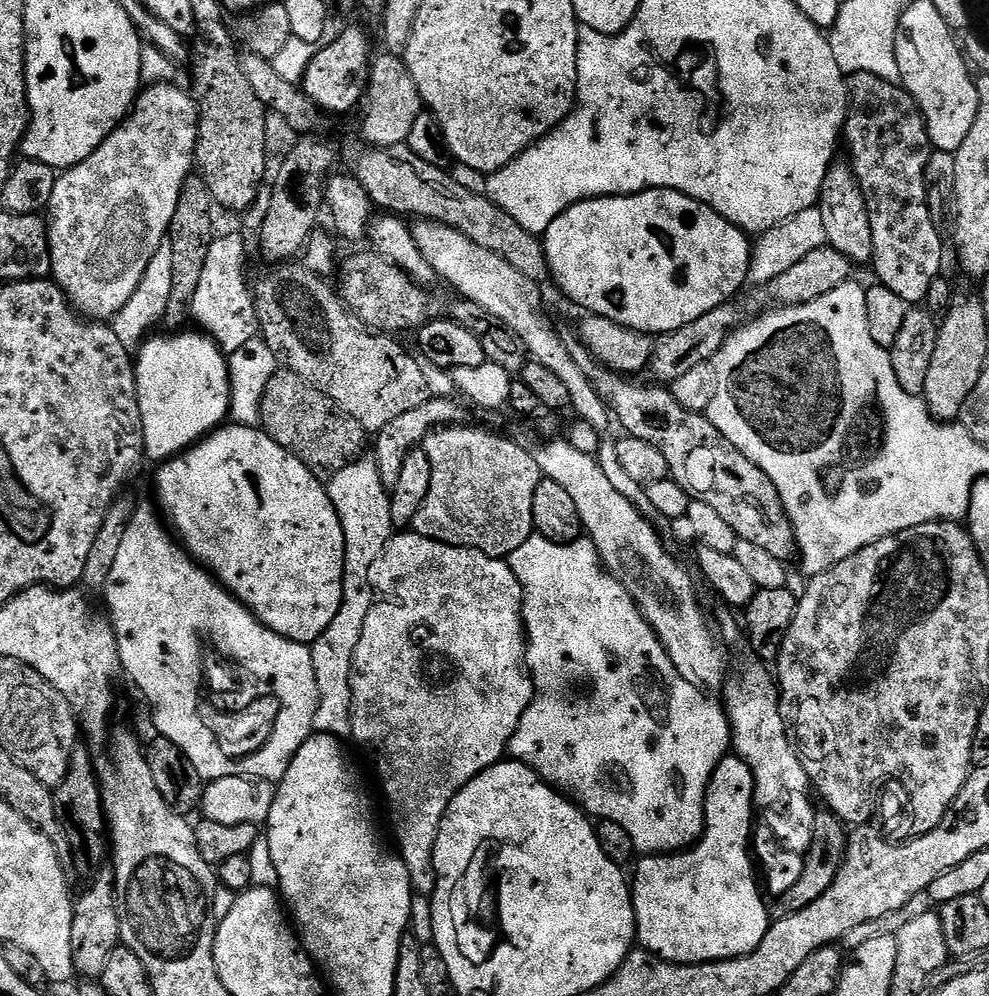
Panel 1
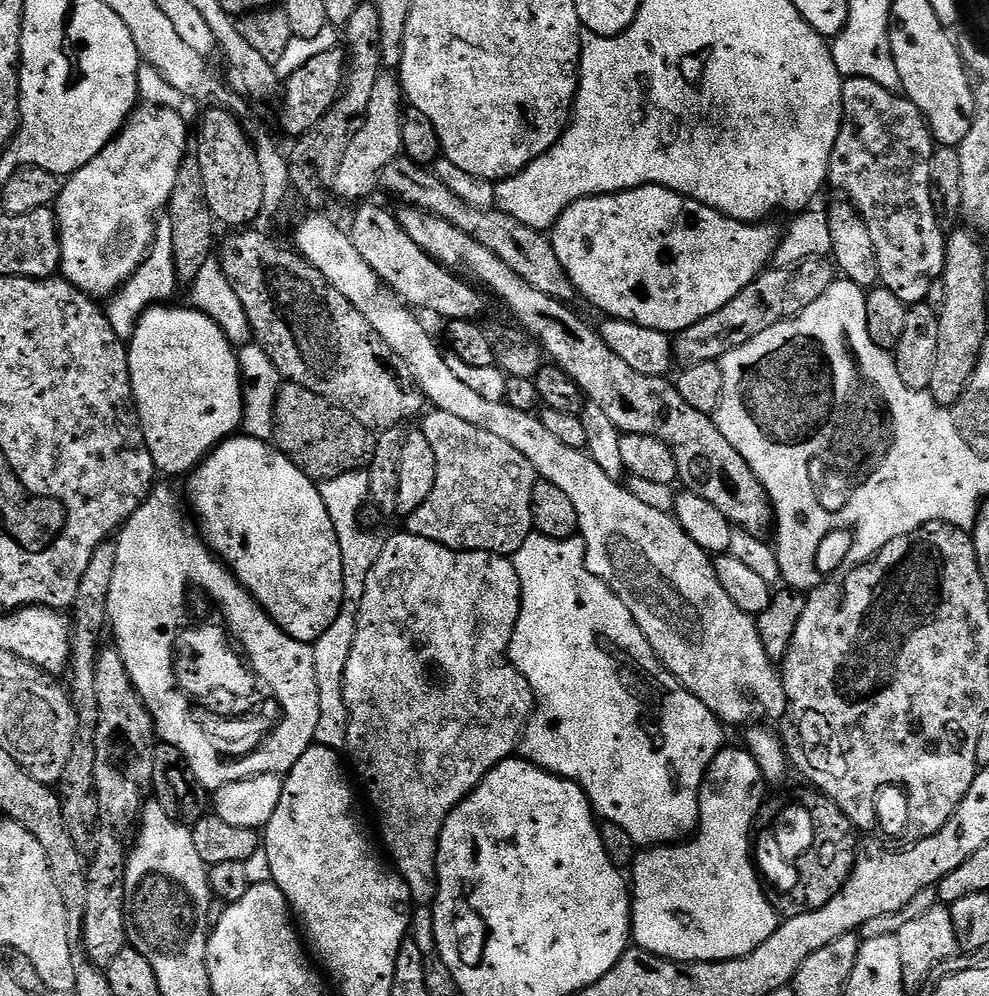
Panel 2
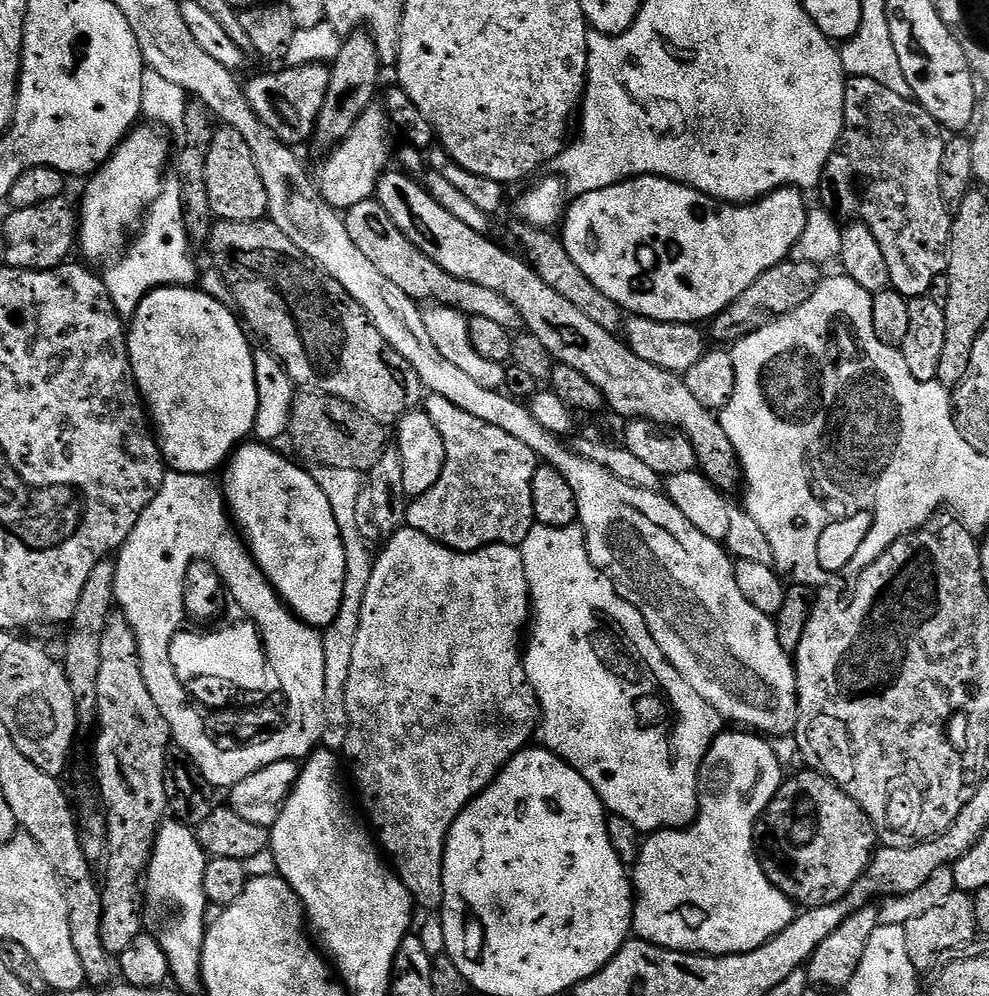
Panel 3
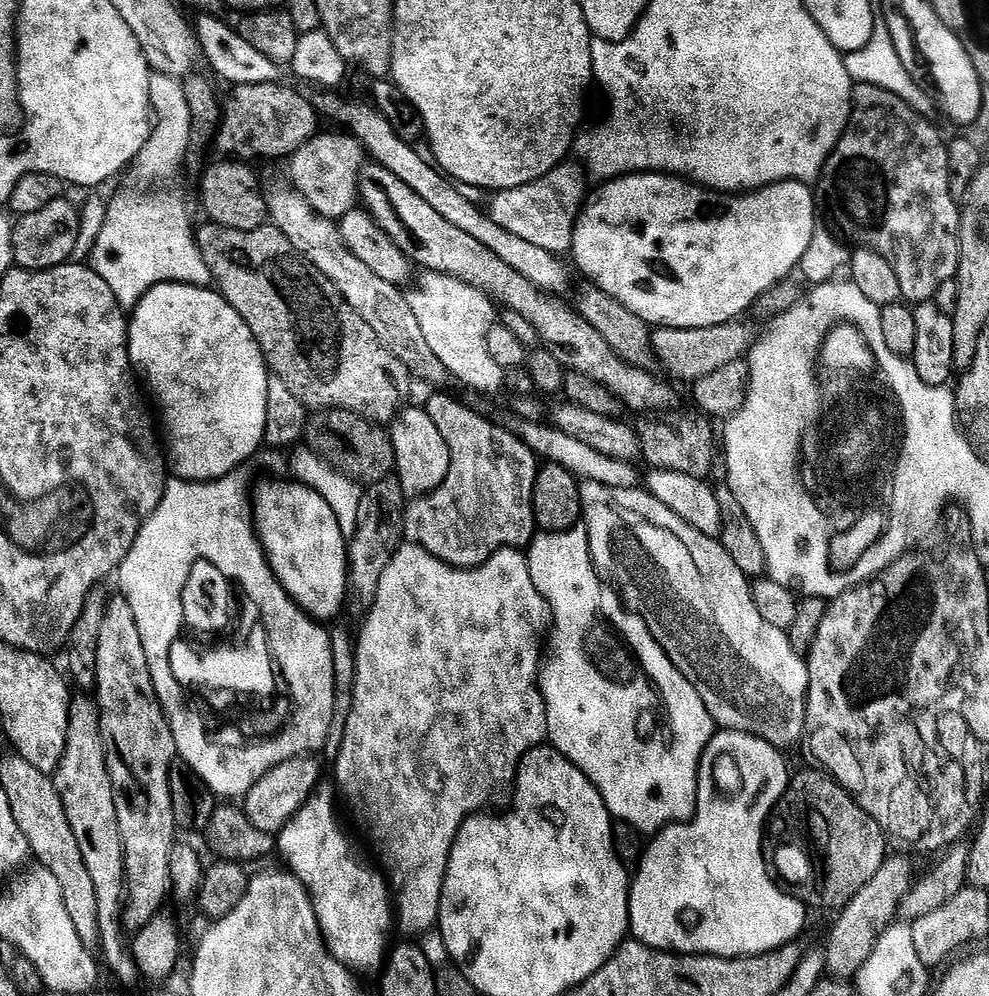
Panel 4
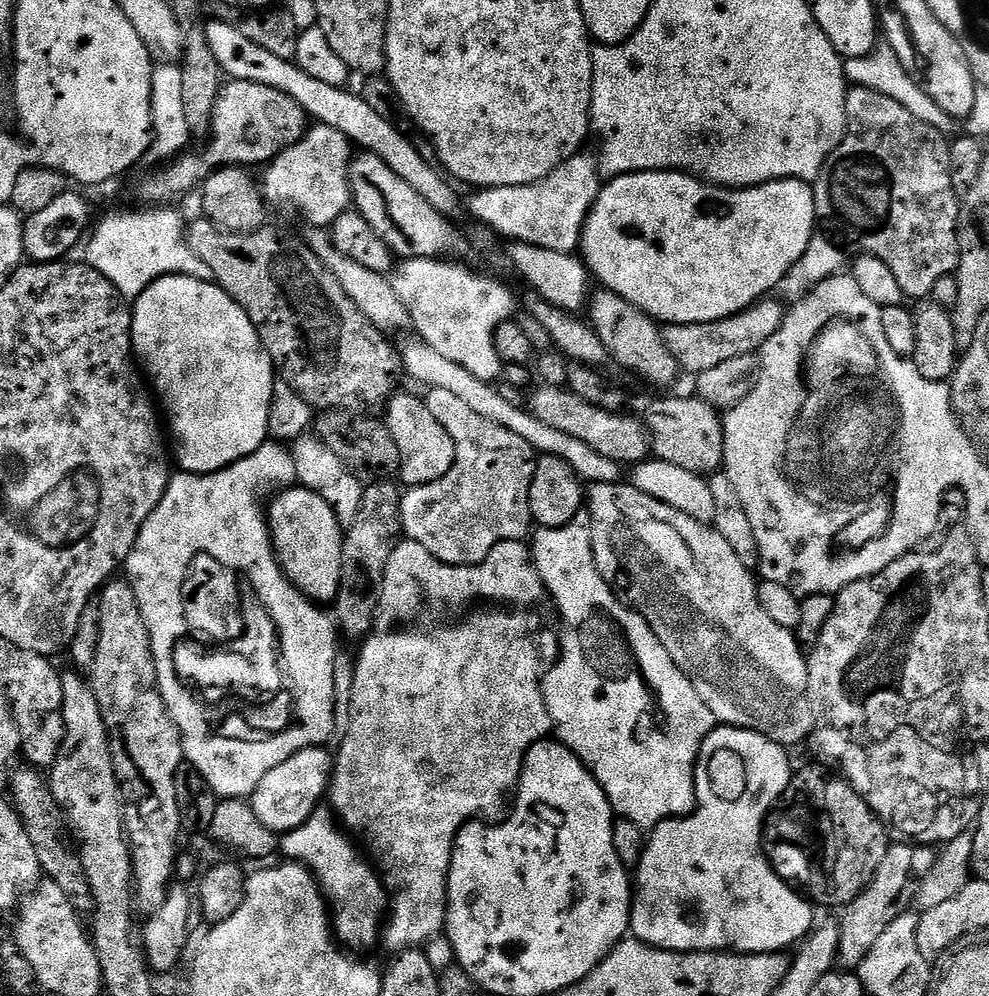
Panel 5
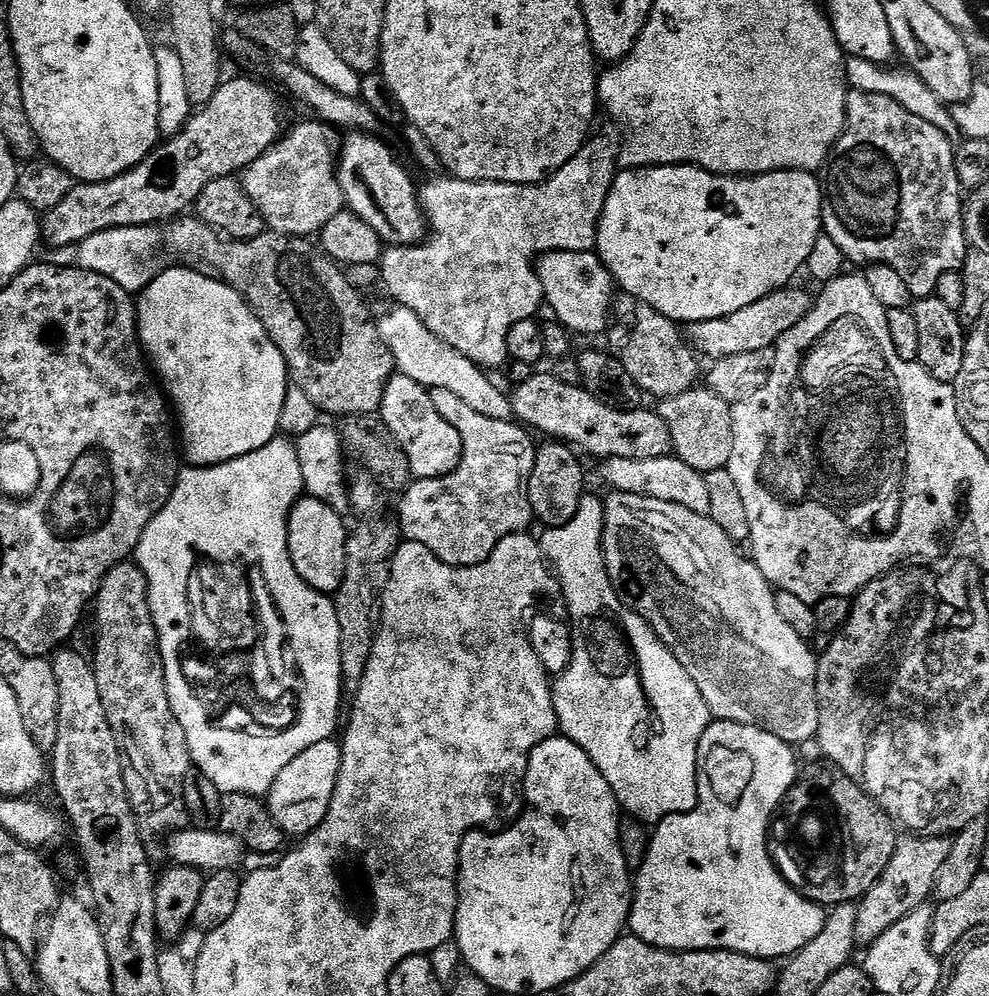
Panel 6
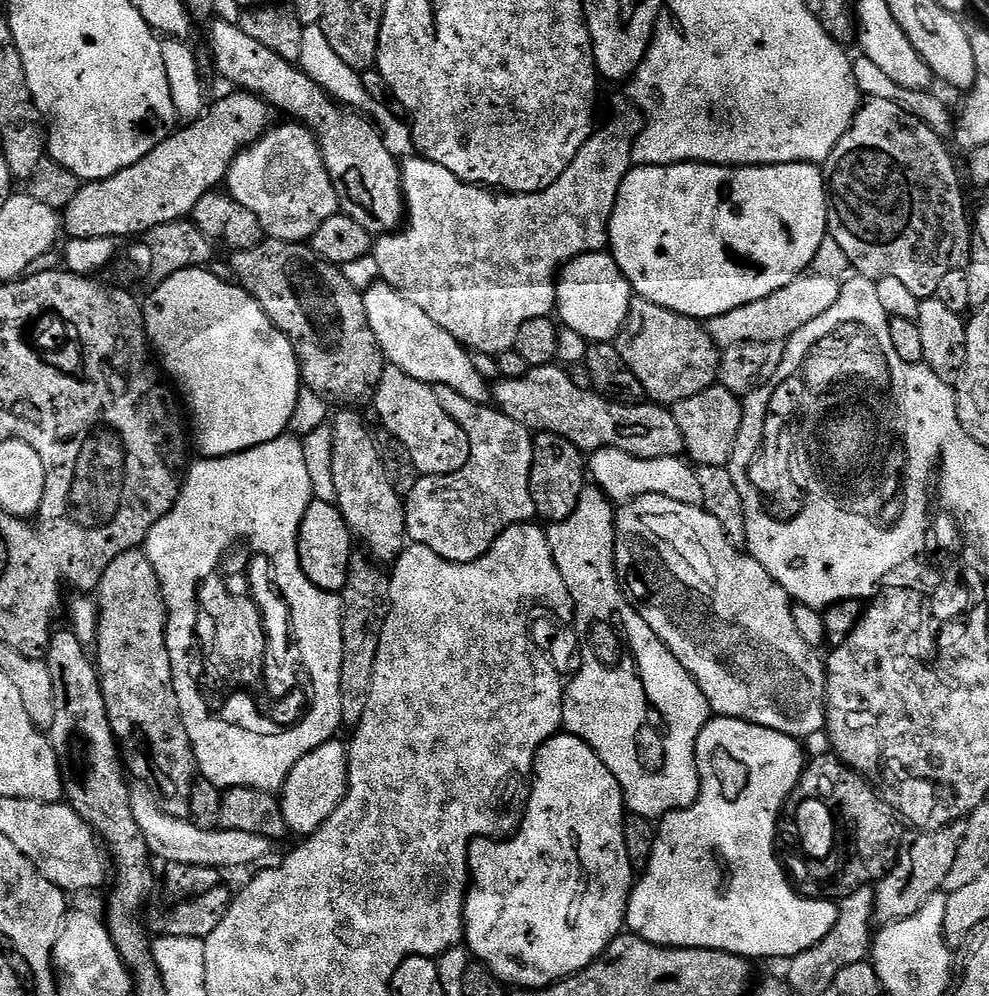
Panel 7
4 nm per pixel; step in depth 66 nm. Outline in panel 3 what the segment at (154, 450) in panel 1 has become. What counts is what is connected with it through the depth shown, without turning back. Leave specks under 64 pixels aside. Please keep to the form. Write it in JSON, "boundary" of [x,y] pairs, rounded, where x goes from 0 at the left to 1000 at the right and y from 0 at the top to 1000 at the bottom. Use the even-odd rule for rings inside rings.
{"boundary":[[[198,287],[157,289],[140,307],[128,330],[129,358],[138,389],[156,427],[162,456],[173,473],[197,478],[217,475],[217,470],[221,471],[256,437],[262,414],[257,347],[251,342],[248,326],[231,307]]]}

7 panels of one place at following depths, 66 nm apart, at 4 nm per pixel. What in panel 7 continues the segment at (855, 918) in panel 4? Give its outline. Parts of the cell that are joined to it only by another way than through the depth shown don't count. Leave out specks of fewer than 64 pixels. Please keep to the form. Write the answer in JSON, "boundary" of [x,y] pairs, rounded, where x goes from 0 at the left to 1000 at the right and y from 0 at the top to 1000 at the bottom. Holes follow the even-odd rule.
{"boundary":[[[968,825],[943,835],[918,833],[913,836],[906,867],[896,877],[894,883],[885,889],[886,924],[891,929],[903,928],[905,924],[928,918],[928,914],[932,914],[932,906],[953,893],[957,878],[961,878],[965,870],[965,861],[969,861],[973,841],[977,841],[977,833],[978,826]]]}

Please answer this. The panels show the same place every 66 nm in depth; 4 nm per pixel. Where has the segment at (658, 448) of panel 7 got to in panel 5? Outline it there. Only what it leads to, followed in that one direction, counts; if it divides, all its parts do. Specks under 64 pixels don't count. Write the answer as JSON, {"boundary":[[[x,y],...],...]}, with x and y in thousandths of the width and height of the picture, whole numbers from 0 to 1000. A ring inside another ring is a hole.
{"boundary":[[[546,388],[538,398],[536,413],[539,418],[548,420],[552,428],[560,428],[570,436],[576,436],[601,451],[607,458],[622,462],[628,467],[642,468],[656,461],[659,454],[659,440],[650,421],[639,419],[639,416],[614,414],[570,388]]]}

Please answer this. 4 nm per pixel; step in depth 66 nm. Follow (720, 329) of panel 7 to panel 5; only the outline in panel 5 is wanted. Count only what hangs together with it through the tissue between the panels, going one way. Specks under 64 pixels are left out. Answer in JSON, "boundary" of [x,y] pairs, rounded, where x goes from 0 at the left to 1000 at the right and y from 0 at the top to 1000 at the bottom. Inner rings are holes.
{"boundary":[[[772,299],[751,313],[722,323],[709,325],[677,325],[670,330],[671,342],[693,374],[707,376],[737,359],[750,359],[767,354],[772,344],[787,332],[793,323],[794,307],[782,299]]]}

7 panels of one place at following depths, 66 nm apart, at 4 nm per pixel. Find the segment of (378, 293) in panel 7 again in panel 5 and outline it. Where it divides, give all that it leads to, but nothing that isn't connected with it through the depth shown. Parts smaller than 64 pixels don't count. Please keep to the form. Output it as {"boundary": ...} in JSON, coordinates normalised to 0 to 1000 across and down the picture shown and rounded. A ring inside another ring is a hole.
{"boundary":[[[418,339],[418,341],[411,342],[408,349],[406,345],[403,350],[403,355],[407,372],[412,377],[414,373],[423,385],[429,386],[428,388],[433,390],[457,393],[462,400],[467,400],[467,404],[475,407],[475,412],[487,416],[487,420],[495,420],[495,424],[504,424],[504,428],[512,428],[512,432],[520,432],[520,436],[524,436],[524,440],[532,440],[532,444],[542,455],[564,458],[572,464],[576,464],[579,472],[586,477],[587,483],[619,484],[624,481],[624,463],[607,458],[593,444],[588,444],[576,436],[570,436],[568,432],[562,432],[560,428],[552,428],[552,424],[548,424],[548,420],[539,418],[533,409],[525,410],[520,403],[513,402],[502,391],[502,388],[475,376],[475,371],[471,371],[471,367],[465,367],[463,363],[457,363],[455,359],[443,355],[443,351],[436,349],[429,341]]]}

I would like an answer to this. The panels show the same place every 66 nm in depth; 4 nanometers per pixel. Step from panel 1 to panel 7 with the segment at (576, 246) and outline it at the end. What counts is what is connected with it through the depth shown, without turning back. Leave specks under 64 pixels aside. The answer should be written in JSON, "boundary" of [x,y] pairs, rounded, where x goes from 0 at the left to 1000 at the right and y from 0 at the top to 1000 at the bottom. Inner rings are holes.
{"boundary":[[[732,165],[641,167],[635,172],[633,179],[629,179],[629,187],[625,191],[625,199],[621,203],[615,228],[617,255],[621,263],[625,263],[625,271],[629,271],[629,275],[637,283],[640,294],[647,301],[661,303],[661,307],[669,307],[673,311],[709,323],[720,321],[738,311],[746,311],[746,307],[766,303],[766,299],[775,299],[775,295],[783,295],[783,291],[791,291],[791,287],[799,287],[799,283],[803,283],[820,270],[823,255],[827,255],[827,247],[831,247],[831,243],[836,240],[838,235],[835,178],[824,165],[767,165],[753,169],[736,169]]]}

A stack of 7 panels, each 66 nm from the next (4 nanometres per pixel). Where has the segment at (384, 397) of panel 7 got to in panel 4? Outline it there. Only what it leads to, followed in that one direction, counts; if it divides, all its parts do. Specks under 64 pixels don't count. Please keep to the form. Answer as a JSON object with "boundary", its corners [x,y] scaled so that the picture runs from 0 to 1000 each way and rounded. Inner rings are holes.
{"boundary":[[[410,409],[396,423],[394,437],[400,461],[398,477],[406,488],[410,503],[434,498],[451,484],[451,476],[455,476],[455,448],[451,448],[451,440],[447,440],[447,432],[443,432],[439,420],[435,420],[432,409]]]}

